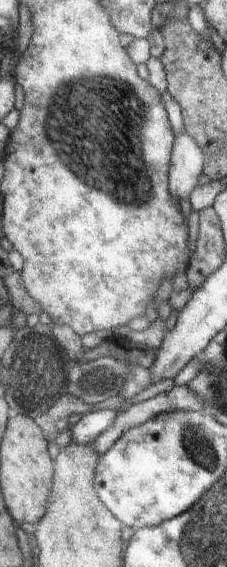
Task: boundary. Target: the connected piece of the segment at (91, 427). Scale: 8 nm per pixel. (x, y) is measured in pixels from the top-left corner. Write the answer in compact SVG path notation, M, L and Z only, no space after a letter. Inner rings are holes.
M103 409L82 415L82 418L69 428L71 442L77 445L92 445L100 434L112 426L117 412Z

